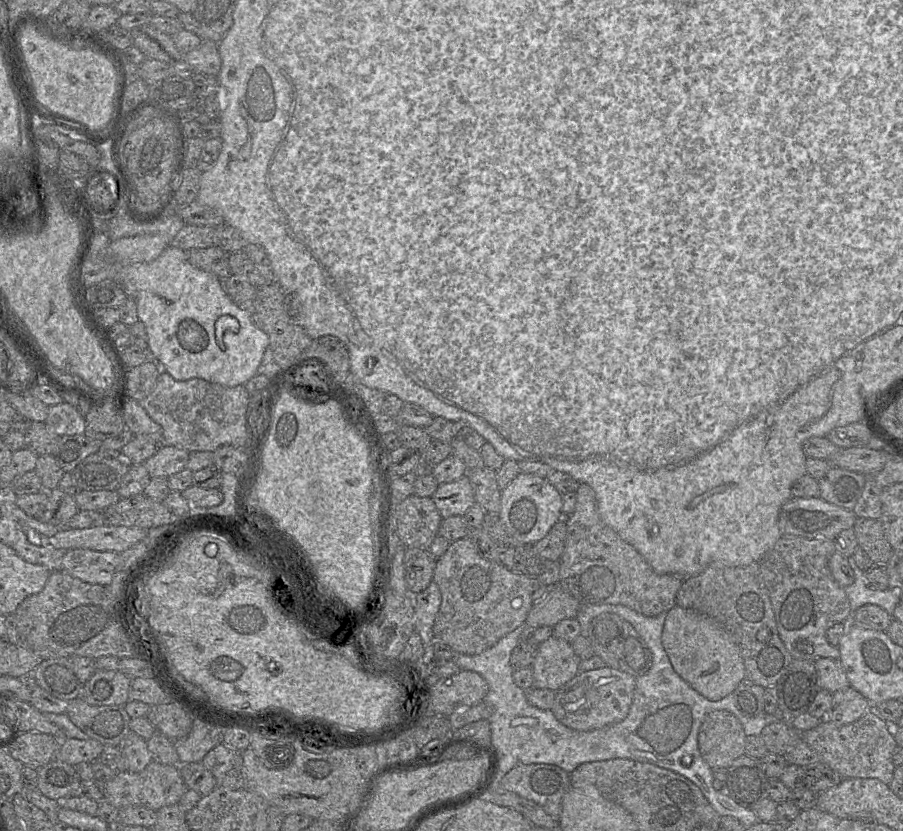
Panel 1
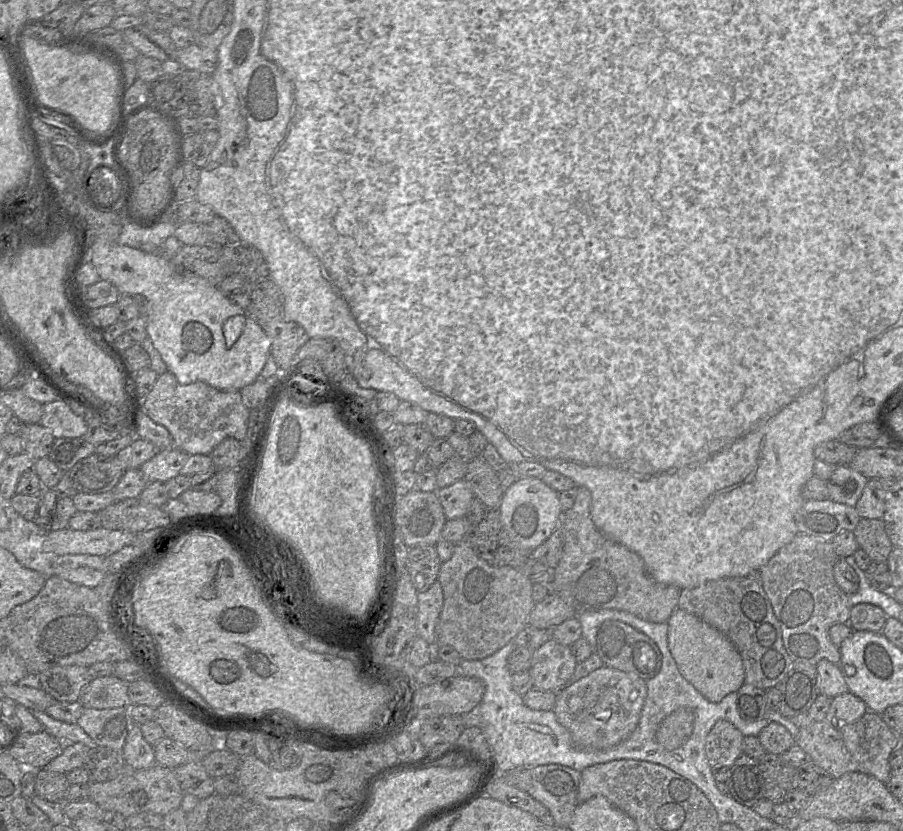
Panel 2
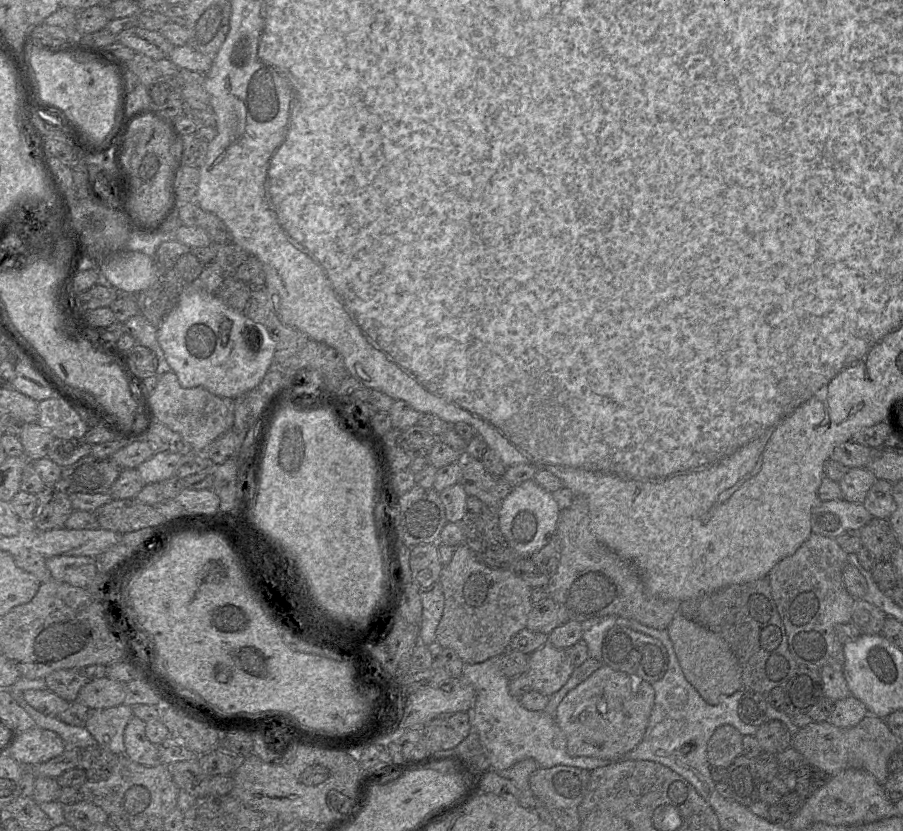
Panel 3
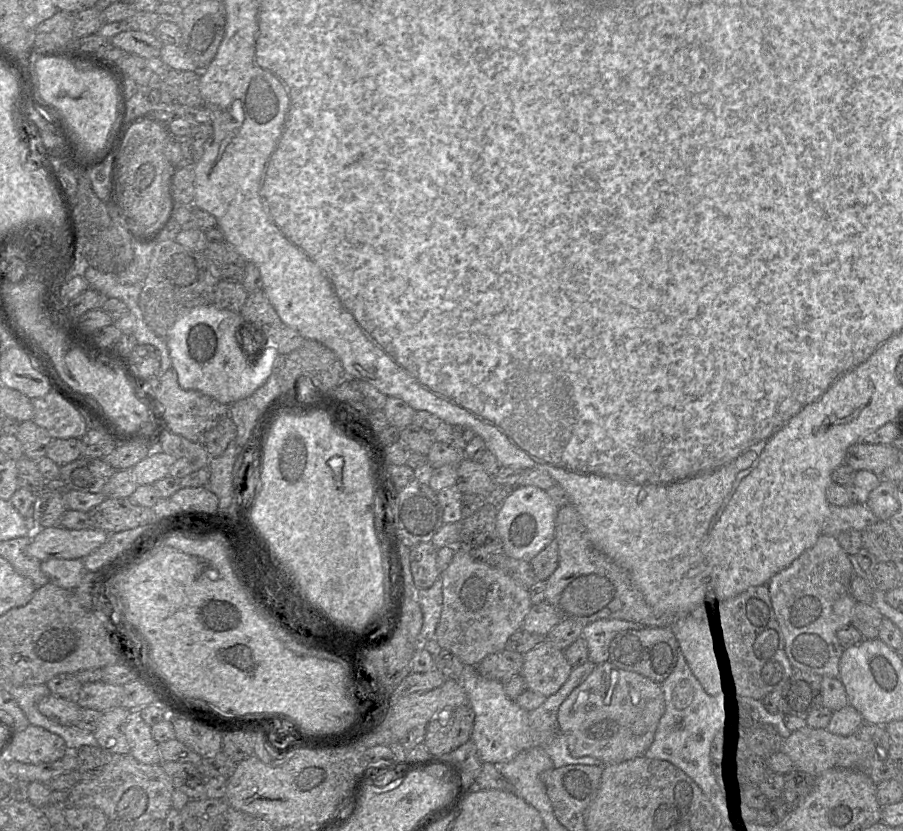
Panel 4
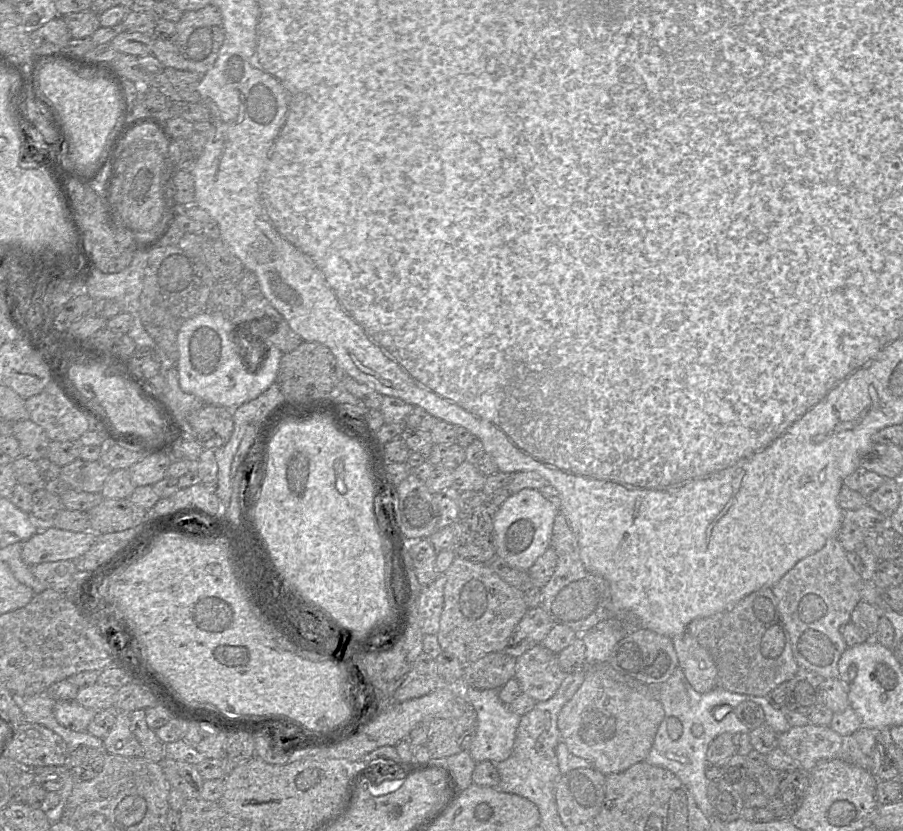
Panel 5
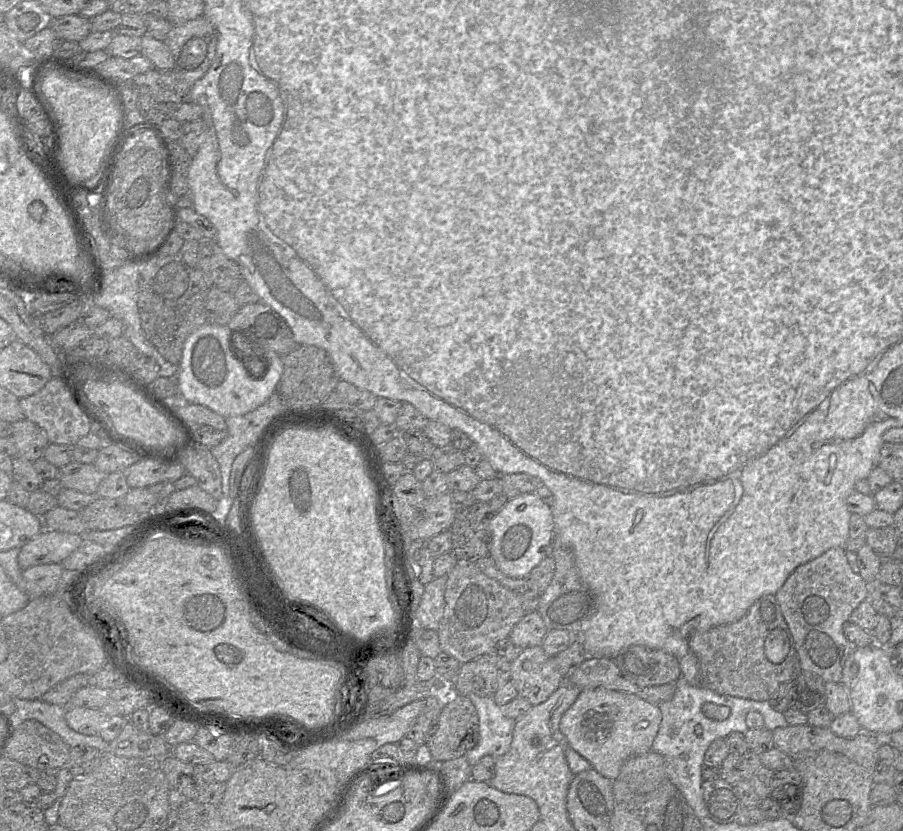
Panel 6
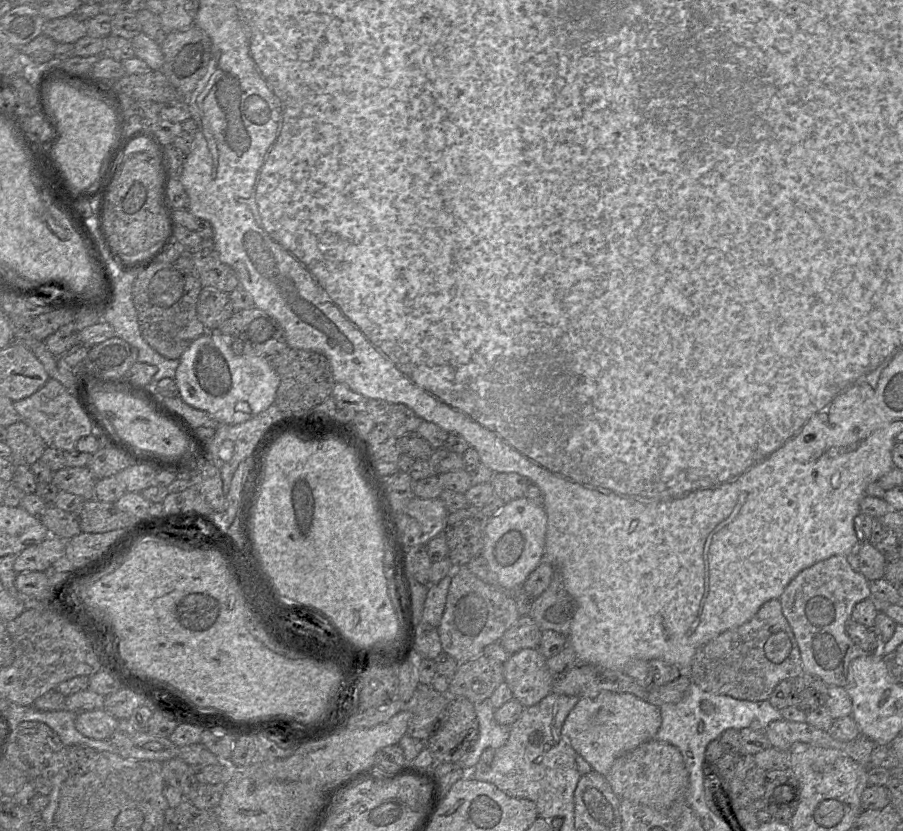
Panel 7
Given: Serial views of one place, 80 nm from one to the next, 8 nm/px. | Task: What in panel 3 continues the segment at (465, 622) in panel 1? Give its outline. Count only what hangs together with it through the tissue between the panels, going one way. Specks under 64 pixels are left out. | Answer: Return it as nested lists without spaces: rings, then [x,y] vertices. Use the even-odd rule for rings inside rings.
[[[465,545],[455,547],[451,561],[443,566],[439,581],[443,587],[444,610],[436,630],[436,641],[443,648],[453,649],[465,664],[476,664],[500,656],[507,649],[512,637],[526,628],[528,615],[533,607],[531,587],[510,569],[493,569],[480,563]]]

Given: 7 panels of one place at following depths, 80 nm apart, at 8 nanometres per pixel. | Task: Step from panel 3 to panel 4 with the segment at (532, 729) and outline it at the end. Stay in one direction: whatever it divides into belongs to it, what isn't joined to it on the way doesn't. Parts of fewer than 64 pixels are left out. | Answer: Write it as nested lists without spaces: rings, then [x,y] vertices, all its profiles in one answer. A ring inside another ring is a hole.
[[[464,665],[459,681],[466,692],[468,704],[475,714],[471,740],[476,745],[482,763],[502,765],[510,762],[521,751],[540,746],[551,758],[554,768],[566,765],[602,765],[598,759],[589,756],[572,757],[568,750],[566,737],[560,730],[556,734],[544,734],[533,730],[528,721],[530,711],[518,706],[505,694],[504,683],[482,677],[473,665]]]

